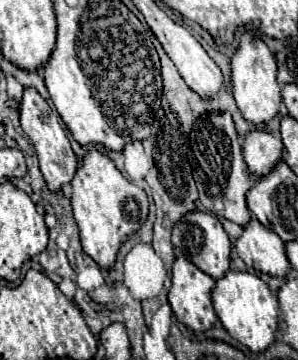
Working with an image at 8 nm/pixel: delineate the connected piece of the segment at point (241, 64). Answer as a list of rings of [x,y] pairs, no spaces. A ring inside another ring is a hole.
[[[243,33],[239,49],[231,57],[231,79],[233,79],[233,97],[237,101],[237,107],[241,109],[241,115],[245,121],[253,125],[267,125],[277,113],[281,105],[281,89],[275,81],[277,75],[277,65],[275,59],[269,51],[269,47],[251,33]]]

